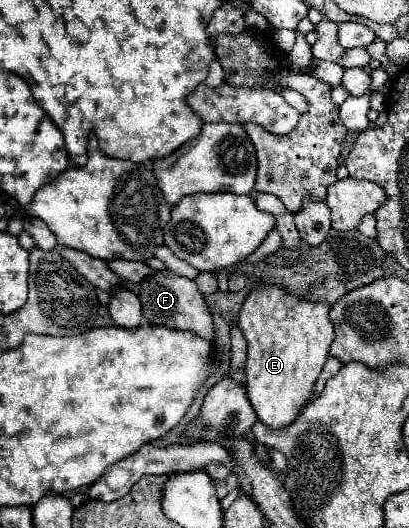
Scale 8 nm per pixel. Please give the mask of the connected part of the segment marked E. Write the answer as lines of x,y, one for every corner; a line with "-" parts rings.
257,285
247,301
243,303
243,311
239,313
239,329
247,339
247,395
259,417
259,421
271,429
289,427
303,411
303,407
311,399
311,391
315,381
329,357
329,345
333,343
333,323
329,321
327,303
305,303
279,291
275,285

